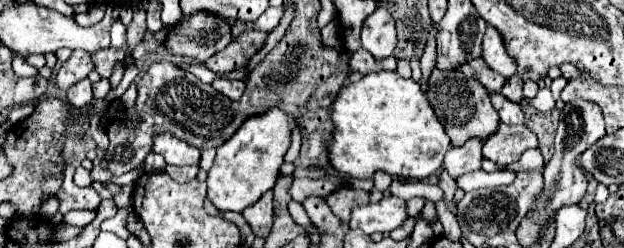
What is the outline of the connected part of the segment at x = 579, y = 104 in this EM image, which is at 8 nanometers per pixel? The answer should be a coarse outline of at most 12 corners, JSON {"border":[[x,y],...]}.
{"border":[[572,99],[560,113],[544,201],[556,215],[582,201],[576,157],[604,135],[602,109]]}

